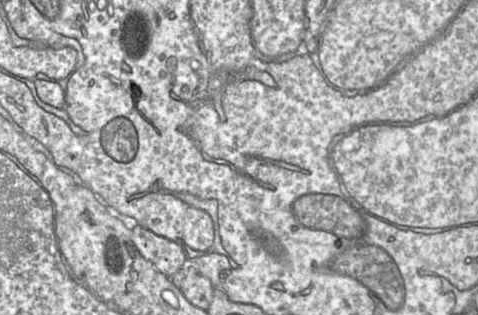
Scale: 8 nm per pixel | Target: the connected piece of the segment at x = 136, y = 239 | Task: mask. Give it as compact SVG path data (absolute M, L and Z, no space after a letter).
M141 225L132 229L132 241L142 257L167 277L186 264L186 255L180 245Z

